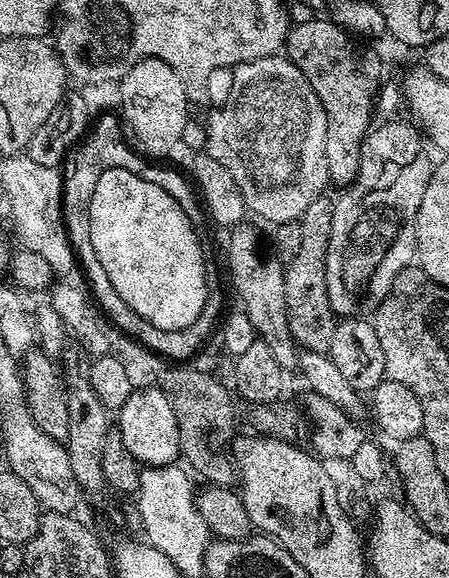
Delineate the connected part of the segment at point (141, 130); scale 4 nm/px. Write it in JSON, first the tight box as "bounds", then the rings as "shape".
{"bounds":[118,56,189,157],"shape":[[[147,56],[141,62],[137,62],[129,70],[129,74],[125,74],[123,79],[118,81],[118,88],[119,104],[123,107],[122,123],[129,129],[133,140],[135,135],[134,143],[148,157],[167,156],[175,147],[177,149],[180,147],[182,131],[189,119],[187,113],[189,101],[185,94],[185,86],[181,78],[177,78],[177,70],[173,70],[173,66]]]}

